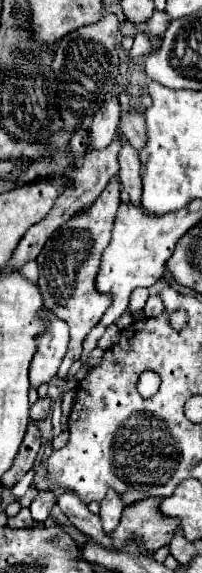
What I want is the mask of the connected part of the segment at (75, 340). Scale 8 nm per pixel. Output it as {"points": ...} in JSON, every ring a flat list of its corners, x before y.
{"points":[[112,177,100,197,84,211,76,213,70,221,56,229,56,233,46,241,40,251,36,263,40,269,38,287,42,289,42,297,46,309,64,319,70,327,70,343,68,353,60,365,58,377,66,377,68,369,82,355,82,341,98,325,104,311,112,305,112,297,108,293,100,293,96,289,96,275,100,267,102,251,110,245,114,217,120,205,120,179]]}

